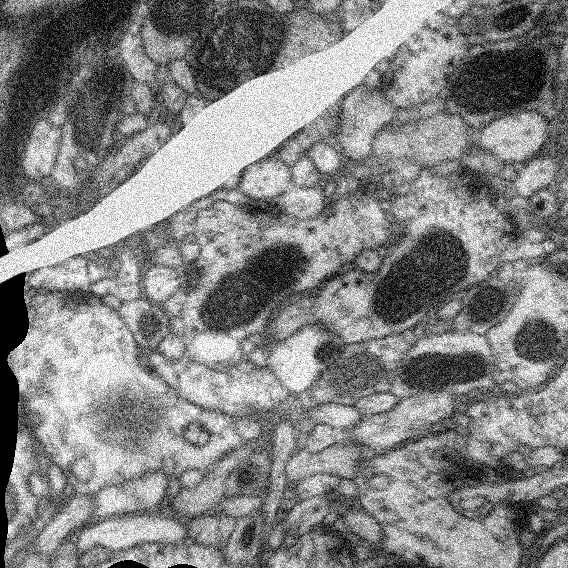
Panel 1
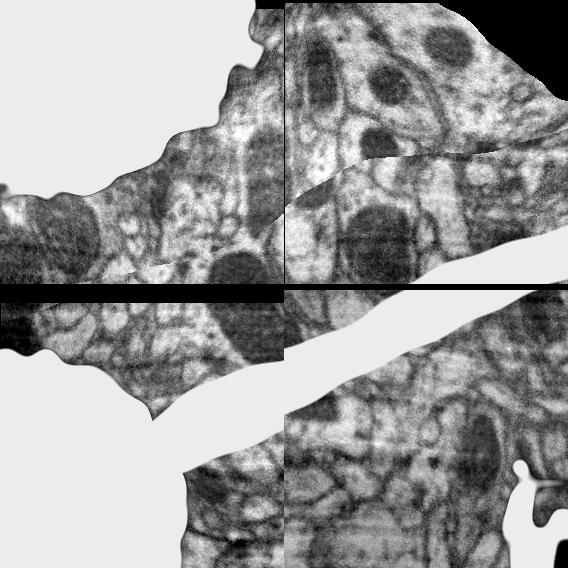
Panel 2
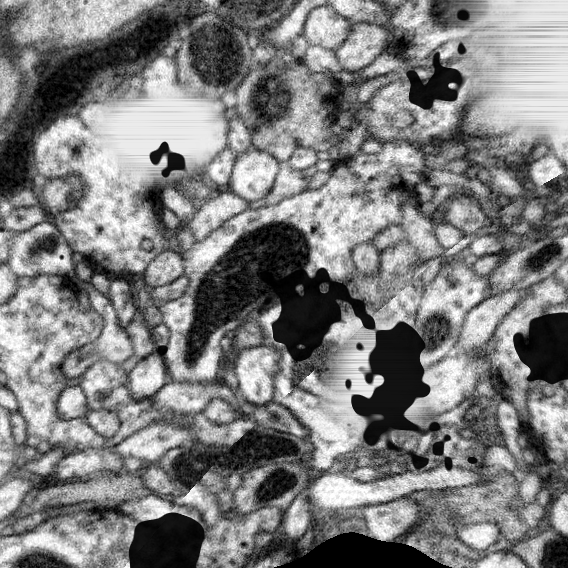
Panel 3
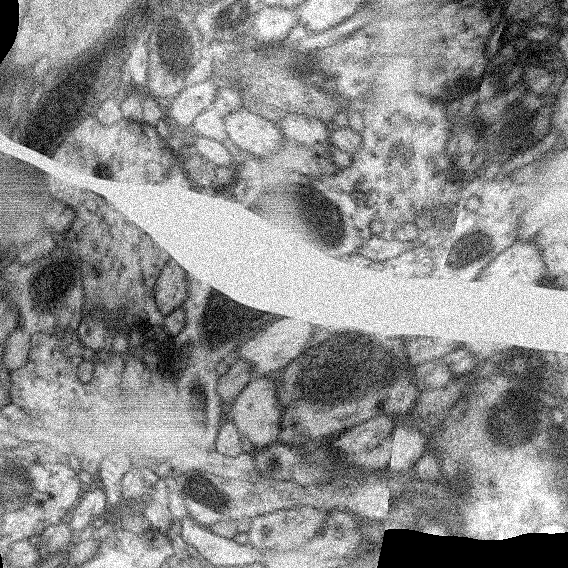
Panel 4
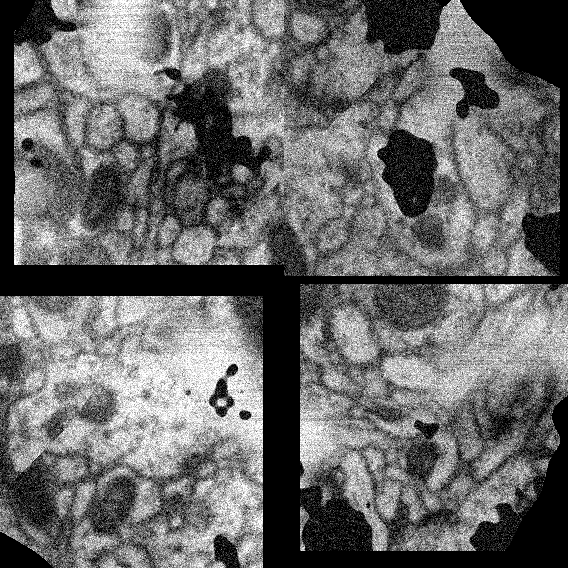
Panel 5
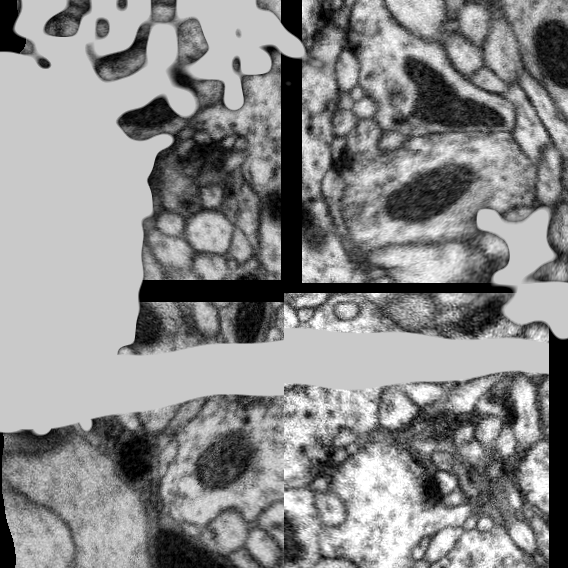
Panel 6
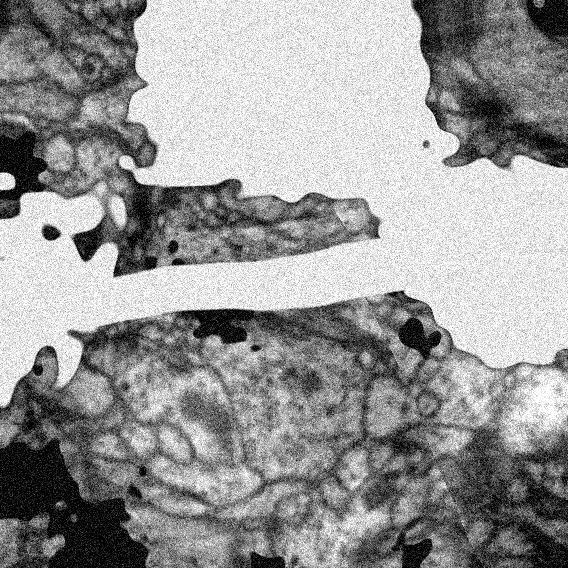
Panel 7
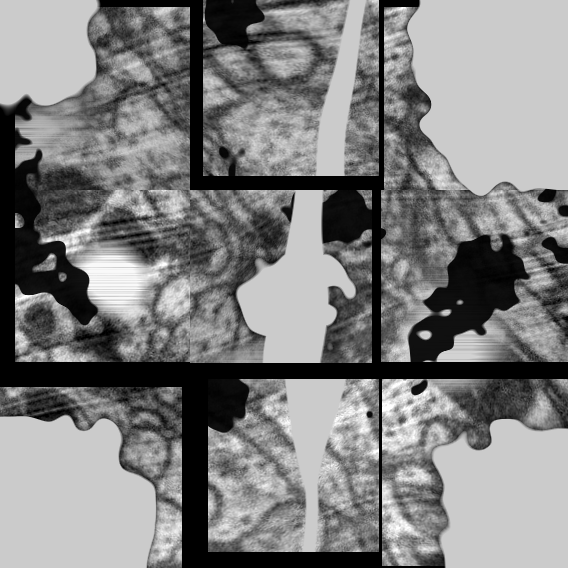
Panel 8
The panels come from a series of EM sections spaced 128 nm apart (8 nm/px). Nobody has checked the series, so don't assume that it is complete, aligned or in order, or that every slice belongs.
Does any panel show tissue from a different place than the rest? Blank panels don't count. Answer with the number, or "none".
none

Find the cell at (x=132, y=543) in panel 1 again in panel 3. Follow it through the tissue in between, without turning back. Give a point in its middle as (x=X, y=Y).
(x=150, y=509)

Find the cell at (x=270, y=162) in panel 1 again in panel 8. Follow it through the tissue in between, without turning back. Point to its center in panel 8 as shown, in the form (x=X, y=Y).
(x=179, y=298)

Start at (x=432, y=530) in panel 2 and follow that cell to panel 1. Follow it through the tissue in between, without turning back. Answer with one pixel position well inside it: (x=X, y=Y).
(x=127, y=499)

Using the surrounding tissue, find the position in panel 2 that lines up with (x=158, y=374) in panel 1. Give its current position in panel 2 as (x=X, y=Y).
(x=361, y=491)

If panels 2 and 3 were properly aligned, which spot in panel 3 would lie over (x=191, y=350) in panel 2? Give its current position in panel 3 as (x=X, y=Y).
(x=193, y=242)

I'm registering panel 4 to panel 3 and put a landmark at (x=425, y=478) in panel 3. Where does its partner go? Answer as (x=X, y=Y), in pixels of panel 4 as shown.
(x=471, y=458)

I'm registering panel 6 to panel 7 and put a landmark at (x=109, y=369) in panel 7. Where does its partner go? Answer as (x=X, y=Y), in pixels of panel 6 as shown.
(x=379, y=17)

